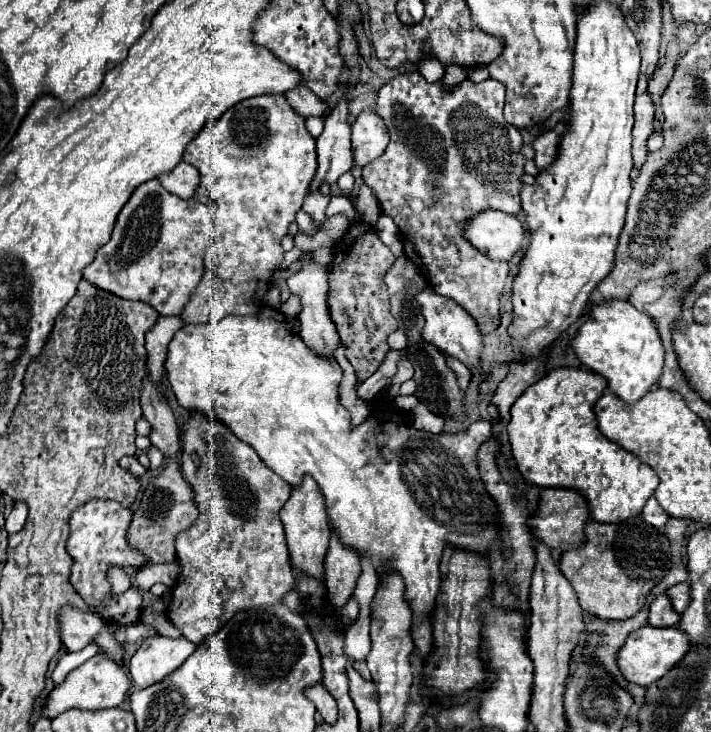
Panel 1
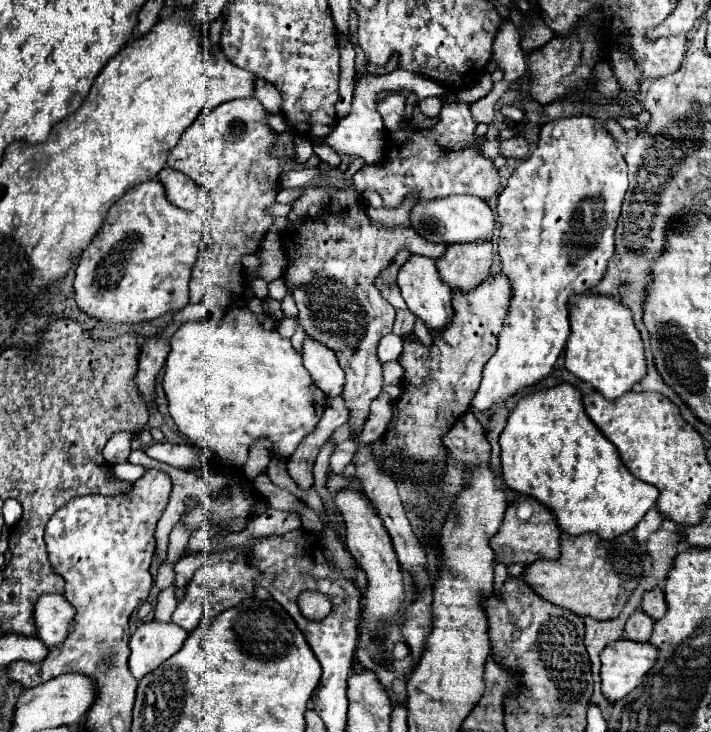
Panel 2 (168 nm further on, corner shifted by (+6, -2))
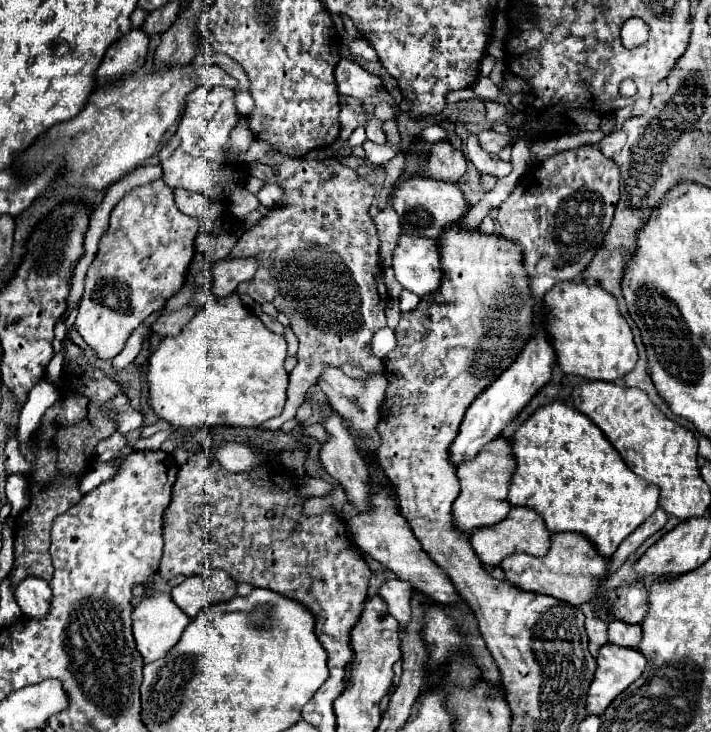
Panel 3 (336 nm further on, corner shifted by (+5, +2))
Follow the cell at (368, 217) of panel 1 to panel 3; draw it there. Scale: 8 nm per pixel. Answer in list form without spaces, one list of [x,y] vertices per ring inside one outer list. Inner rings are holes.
[[[437,142],[431,148],[427,172],[423,176],[457,182],[467,170],[467,158],[461,150],[453,148],[449,142]]]

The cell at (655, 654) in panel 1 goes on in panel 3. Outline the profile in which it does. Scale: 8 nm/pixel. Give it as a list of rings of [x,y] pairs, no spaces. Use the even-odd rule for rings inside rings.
[[[603,644],[597,656],[595,680],[587,692],[587,712],[595,716],[603,716],[605,708],[619,696],[625,688],[629,688],[645,670],[645,660],[639,650]]]

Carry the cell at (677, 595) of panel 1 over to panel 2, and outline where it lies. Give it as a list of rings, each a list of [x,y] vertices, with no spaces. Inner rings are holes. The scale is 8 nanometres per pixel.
[[[652,588],[644,594],[642,610],[654,620],[660,620],[666,614],[666,598],[662,596],[662,588]]]

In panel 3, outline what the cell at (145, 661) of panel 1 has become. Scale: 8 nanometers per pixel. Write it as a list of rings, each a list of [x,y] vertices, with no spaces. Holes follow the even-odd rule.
[[[155,592],[151,596],[145,596],[133,608],[131,618],[133,618],[133,636],[135,636],[135,642],[137,642],[137,650],[141,652],[145,664],[163,658],[179,642],[183,630],[191,622],[191,618],[183,610],[179,610],[179,606],[165,592]]]

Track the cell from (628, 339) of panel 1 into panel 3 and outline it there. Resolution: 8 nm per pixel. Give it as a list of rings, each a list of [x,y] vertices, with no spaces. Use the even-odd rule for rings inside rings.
[[[563,282],[555,284],[551,292],[543,298],[543,324],[547,324],[547,334],[551,336],[551,344],[557,354],[557,364],[567,374],[577,374],[587,380],[605,380],[615,382],[633,370],[637,364],[637,348],[633,342],[633,332],[627,320],[617,310],[617,300],[609,292],[599,286],[589,286],[585,282]]]

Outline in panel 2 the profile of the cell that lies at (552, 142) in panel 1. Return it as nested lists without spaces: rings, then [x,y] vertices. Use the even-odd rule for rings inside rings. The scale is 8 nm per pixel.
[[[522,136],[512,138],[512,140],[502,140],[500,142],[500,150],[506,158],[518,158],[524,160],[530,154],[530,142]]]

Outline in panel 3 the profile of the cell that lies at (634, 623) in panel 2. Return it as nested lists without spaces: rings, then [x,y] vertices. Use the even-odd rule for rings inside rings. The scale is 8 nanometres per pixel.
[[[615,620],[607,628],[607,640],[617,646],[625,648],[637,648],[641,642],[641,626],[639,624],[623,624],[621,620]]]

